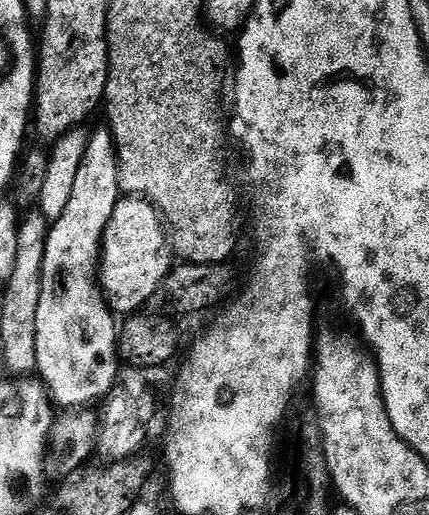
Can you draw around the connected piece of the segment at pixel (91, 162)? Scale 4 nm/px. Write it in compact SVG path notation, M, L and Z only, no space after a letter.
M102 127L89 134L89 141L86 150L84 151L83 161L79 165L79 171L76 174L76 181L73 184L72 195L68 202L68 207L65 208L64 213L60 215L58 221L53 222L49 226L49 233L46 236L46 254L43 259L43 289L40 295L39 307L36 310L36 363L37 376L41 384L45 385L49 396L52 398L55 406L61 407L63 410L81 410L83 407L90 407L94 404L93 401L98 401L101 397L109 398L114 392L114 384L118 381L118 357L120 358L120 329L114 320L115 314L112 312L101 288L99 282L96 280L96 270L100 265L100 254L102 251L102 237L106 234L108 223L112 219L112 211L116 211L120 200L120 190L118 187L118 150L114 148L114 139L110 135L109 128Z

